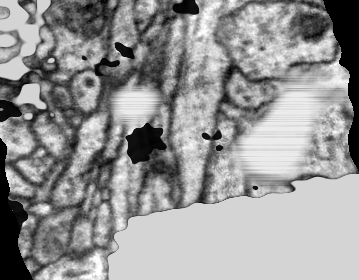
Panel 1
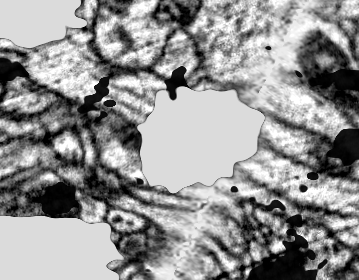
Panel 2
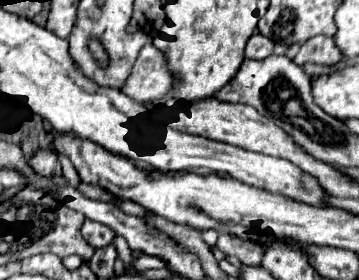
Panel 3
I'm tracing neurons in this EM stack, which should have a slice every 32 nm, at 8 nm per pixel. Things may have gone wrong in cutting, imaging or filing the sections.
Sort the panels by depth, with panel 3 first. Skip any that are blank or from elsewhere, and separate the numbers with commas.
3, 2, 1

